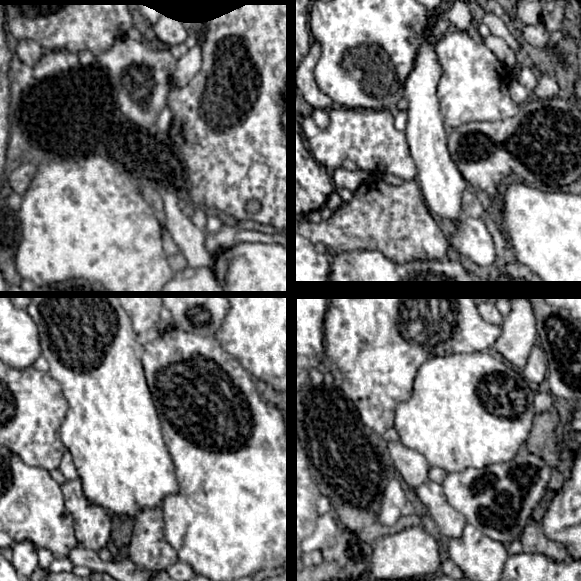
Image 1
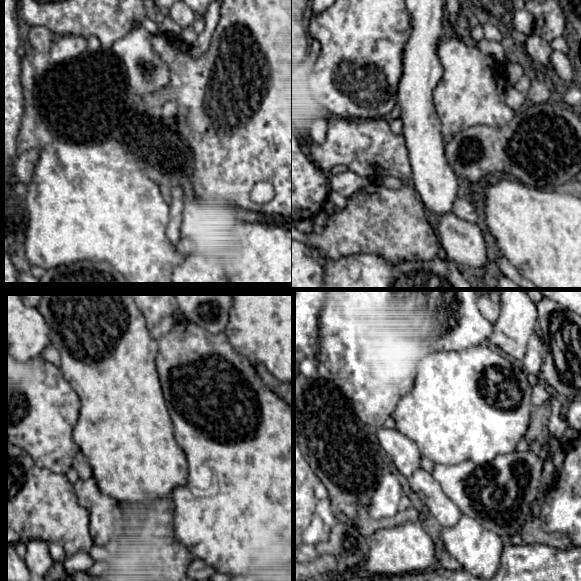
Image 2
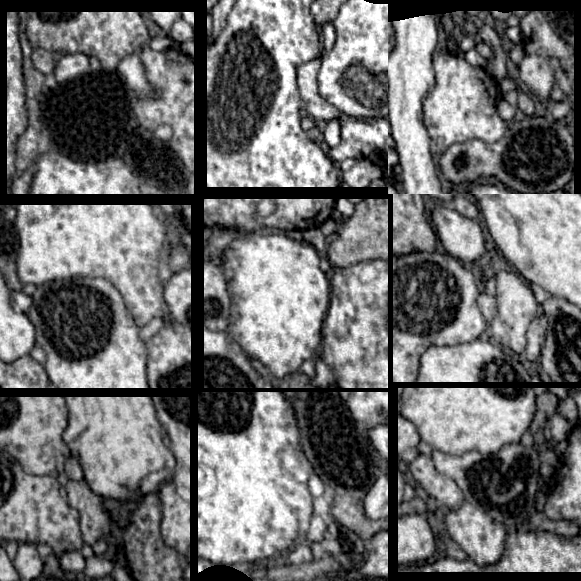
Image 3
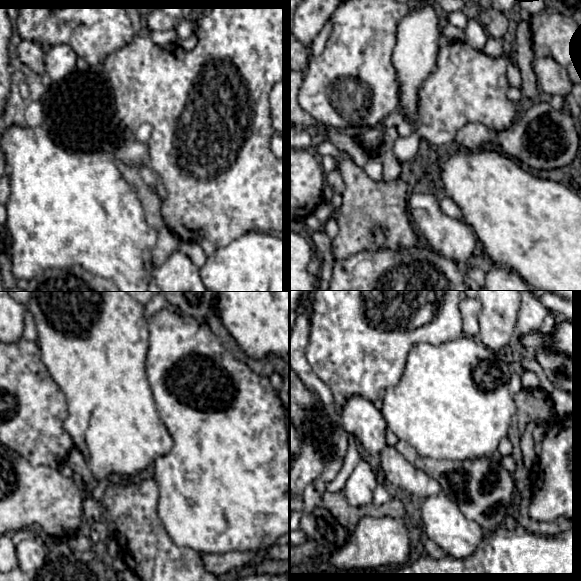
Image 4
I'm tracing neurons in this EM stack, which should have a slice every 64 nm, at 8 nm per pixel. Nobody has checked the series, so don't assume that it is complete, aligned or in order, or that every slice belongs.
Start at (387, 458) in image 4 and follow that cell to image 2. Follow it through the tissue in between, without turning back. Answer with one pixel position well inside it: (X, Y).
(430, 492)

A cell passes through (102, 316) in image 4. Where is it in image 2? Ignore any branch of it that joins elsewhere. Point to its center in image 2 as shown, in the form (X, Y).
(125, 429)

